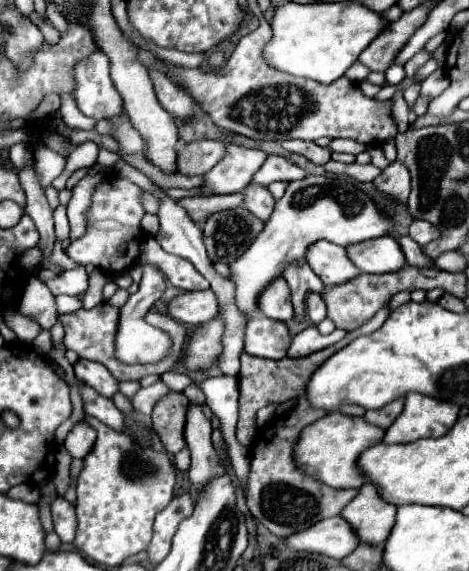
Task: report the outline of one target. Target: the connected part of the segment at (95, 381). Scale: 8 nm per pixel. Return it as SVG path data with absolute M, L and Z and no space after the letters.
M77 360L75 368L75 376L85 382L87 386L95 388L101 396L113 398L113 394L117 392L117 380L111 376L111 372L103 366L103 364L95 364L95 362L87 362L87 360Z

